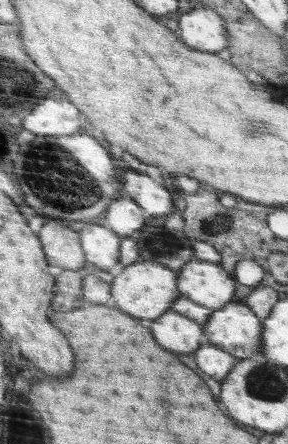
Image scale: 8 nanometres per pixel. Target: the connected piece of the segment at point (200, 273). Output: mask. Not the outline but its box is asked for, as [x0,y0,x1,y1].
[179,257,238,311]

